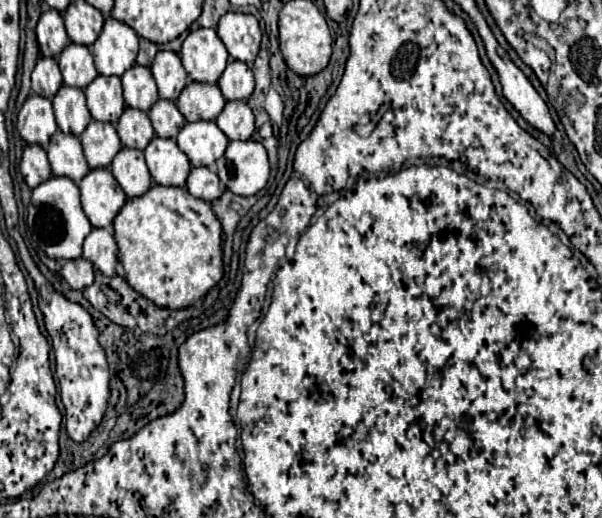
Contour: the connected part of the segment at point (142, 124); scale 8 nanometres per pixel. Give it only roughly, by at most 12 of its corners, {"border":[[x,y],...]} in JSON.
{"border":[[132,107],[116,121],[122,145],[144,149],[154,137],[148,113]]}

